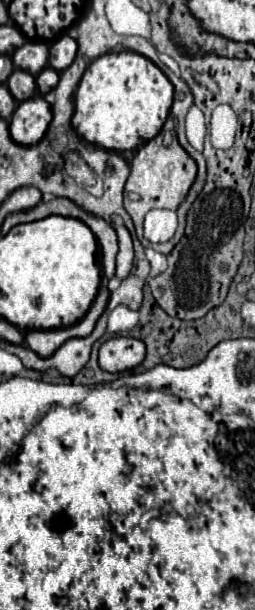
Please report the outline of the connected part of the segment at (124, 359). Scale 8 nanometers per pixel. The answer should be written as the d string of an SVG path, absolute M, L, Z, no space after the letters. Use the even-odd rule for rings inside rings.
M114 337L102 343L98 353L98 363L108 373L120 373L134 369L144 361L144 343L132 337Z

